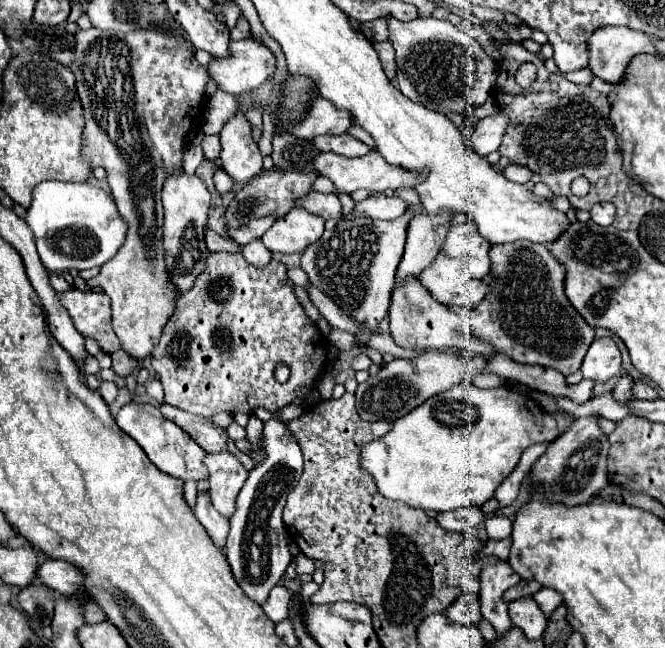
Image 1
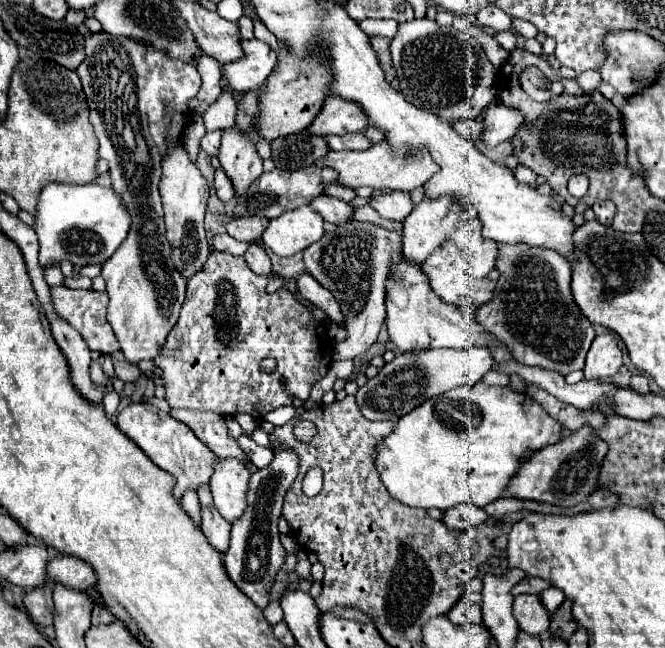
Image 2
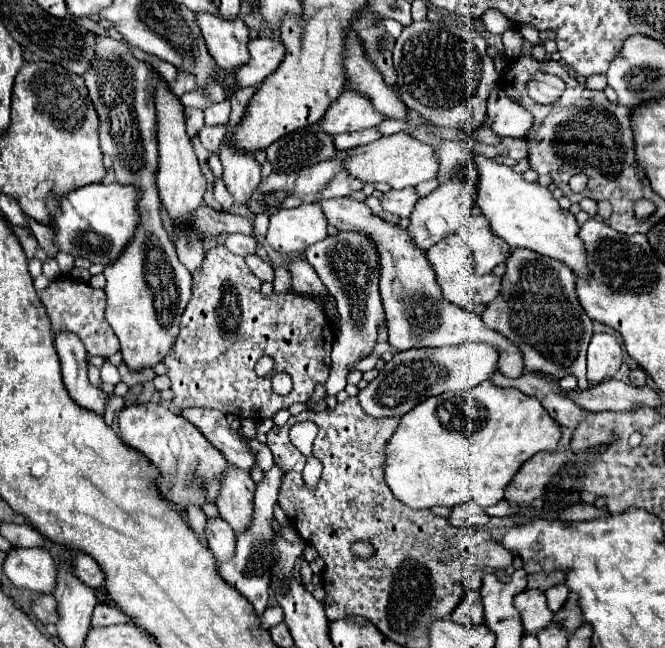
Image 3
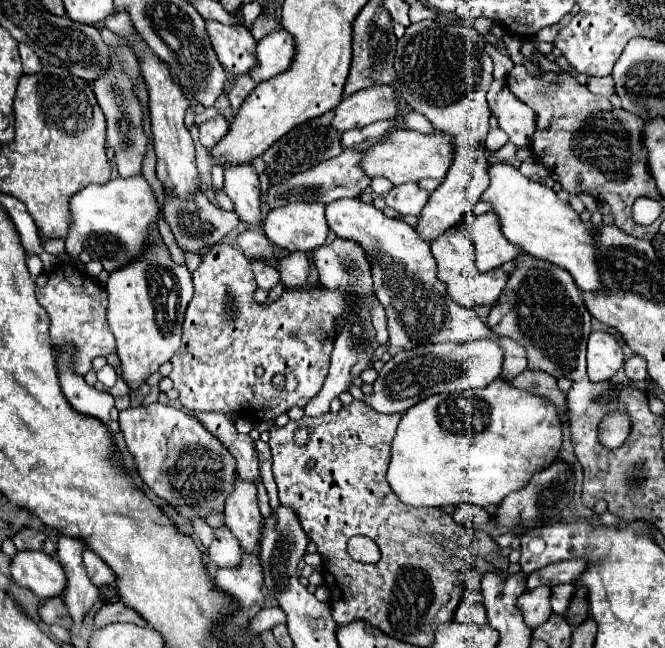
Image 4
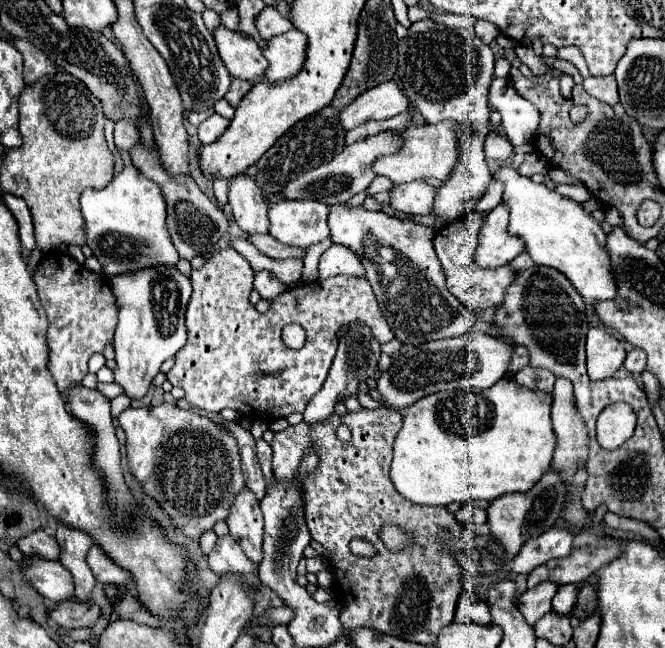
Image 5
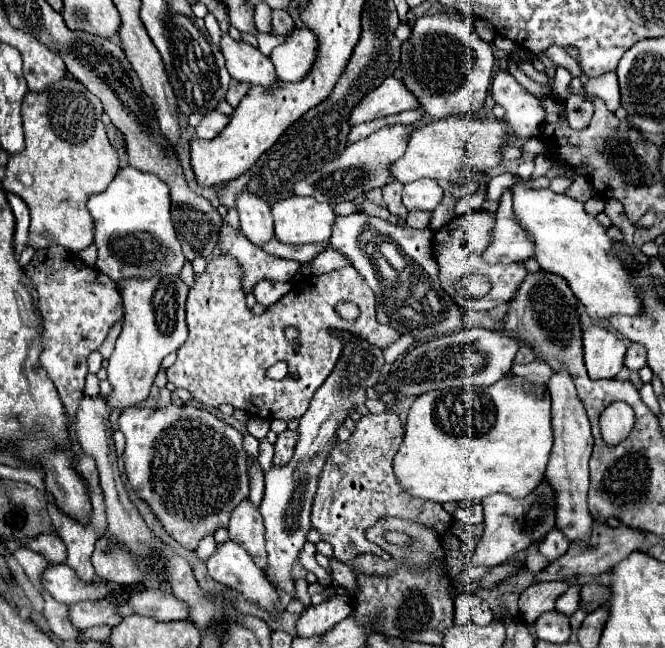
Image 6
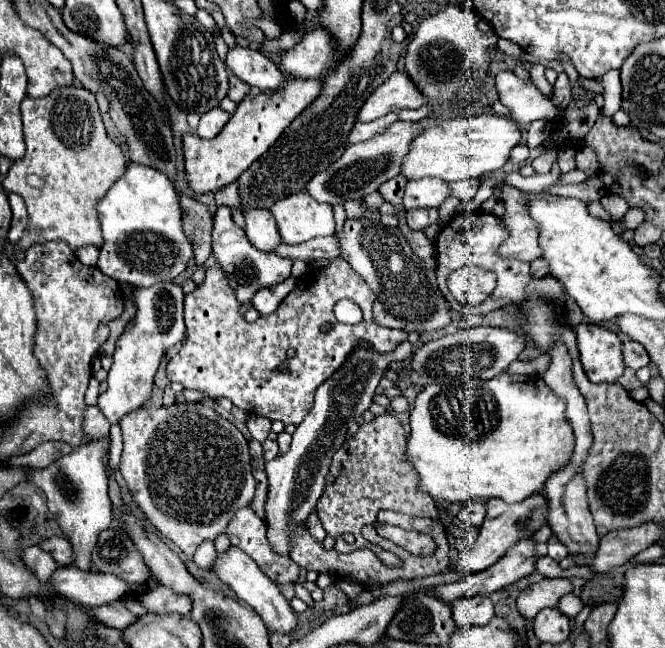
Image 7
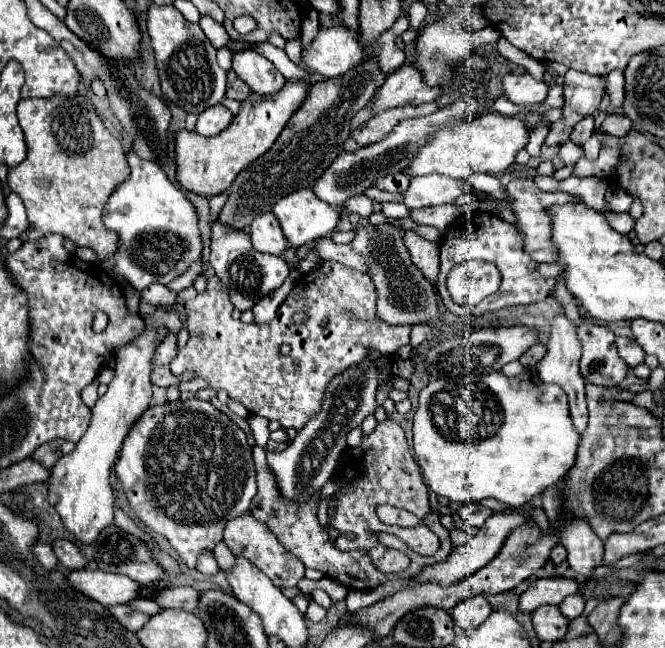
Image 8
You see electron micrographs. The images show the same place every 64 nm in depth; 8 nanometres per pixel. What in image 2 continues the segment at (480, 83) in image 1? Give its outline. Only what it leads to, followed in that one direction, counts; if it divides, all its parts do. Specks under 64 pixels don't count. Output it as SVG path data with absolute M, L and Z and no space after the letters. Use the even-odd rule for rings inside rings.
M428 18L404 22L398 26L390 50L404 98L448 124L456 120L476 120L496 96L500 70L490 64L482 44L478 42L476 46L476 40L462 30L440 26Z

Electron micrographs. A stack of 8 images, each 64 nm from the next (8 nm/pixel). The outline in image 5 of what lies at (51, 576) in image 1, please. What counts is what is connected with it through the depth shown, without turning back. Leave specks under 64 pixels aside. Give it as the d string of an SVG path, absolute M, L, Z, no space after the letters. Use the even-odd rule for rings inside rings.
M94 544L88 552L88 566L92 568L94 576L98 582L102 584L116 584L116 586L122 586L122 584L128 584L132 580L130 572L126 572L124 568L120 568L102 548L100 544Z

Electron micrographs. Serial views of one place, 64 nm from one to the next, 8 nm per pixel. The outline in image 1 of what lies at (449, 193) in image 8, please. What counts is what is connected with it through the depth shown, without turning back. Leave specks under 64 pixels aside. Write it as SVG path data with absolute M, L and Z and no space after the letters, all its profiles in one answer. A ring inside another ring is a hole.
M370 194L364 202L356 204L356 210L366 212L370 218L394 220L394 218L400 218L408 210L408 204L402 198L398 198L396 194L392 194L392 196Z

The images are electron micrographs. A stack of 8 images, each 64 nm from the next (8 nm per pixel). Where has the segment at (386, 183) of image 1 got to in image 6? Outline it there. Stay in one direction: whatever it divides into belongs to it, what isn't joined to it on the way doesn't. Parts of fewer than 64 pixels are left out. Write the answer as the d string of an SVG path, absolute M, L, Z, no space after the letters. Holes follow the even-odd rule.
M450 116L424 124L414 130L408 140L406 154L392 164L392 178L400 182L414 182L420 178L450 180L480 176L502 162L502 148L508 144L510 130L504 120L494 116Z

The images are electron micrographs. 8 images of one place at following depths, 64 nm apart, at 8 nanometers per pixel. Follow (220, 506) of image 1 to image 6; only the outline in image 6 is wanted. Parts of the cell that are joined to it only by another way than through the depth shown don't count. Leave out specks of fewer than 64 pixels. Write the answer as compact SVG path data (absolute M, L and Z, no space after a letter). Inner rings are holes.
M244 500L244 504L232 512L228 532L230 540L240 544L262 570L268 568L268 556L264 548L264 522L258 508L250 500Z

